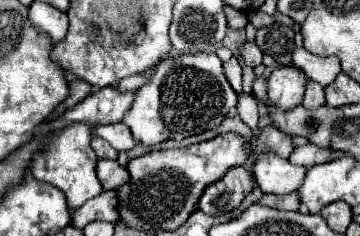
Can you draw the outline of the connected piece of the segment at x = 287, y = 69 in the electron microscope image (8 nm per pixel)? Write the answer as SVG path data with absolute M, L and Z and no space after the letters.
M278 66L268 78L268 98L282 110L292 110L304 98L308 76L296 66Z

